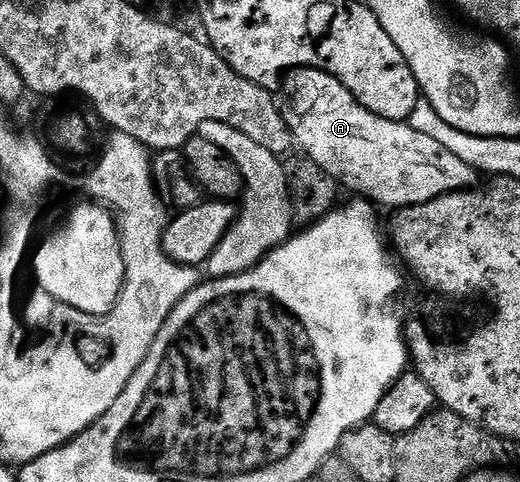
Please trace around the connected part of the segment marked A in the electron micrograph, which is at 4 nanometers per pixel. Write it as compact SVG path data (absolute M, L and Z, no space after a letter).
M291 68L283 77L284 88L285 96L289 99L289 105L284 105L283 115L287 126L293 132L296 147L308 159L313 160L315 166L322 168L332 180L337 181L342 189L350 188L353 194L372 202L374 205L380 206L380 204L386 204L389 210L396 210L406 208L412 204L431 202L435 198L446 196L449 192L459 192L467 188L472 188L476 181L473 179L478 179L479 173L477 169L467 166L467 162L463 162L463 158L455 158L455 154L451 154L451 150L447 150L447 146L442 146L441 143L435 142L435 138L427 138L427 134L419 134L419 130L415 130L407 122L388 120L387 118L379 118L379 114L371 114L371 110L359 106L359 102L347 90L347 86L343 86L343 82L339 82L339 78L335 78L323 70L319 70L318 68Z

